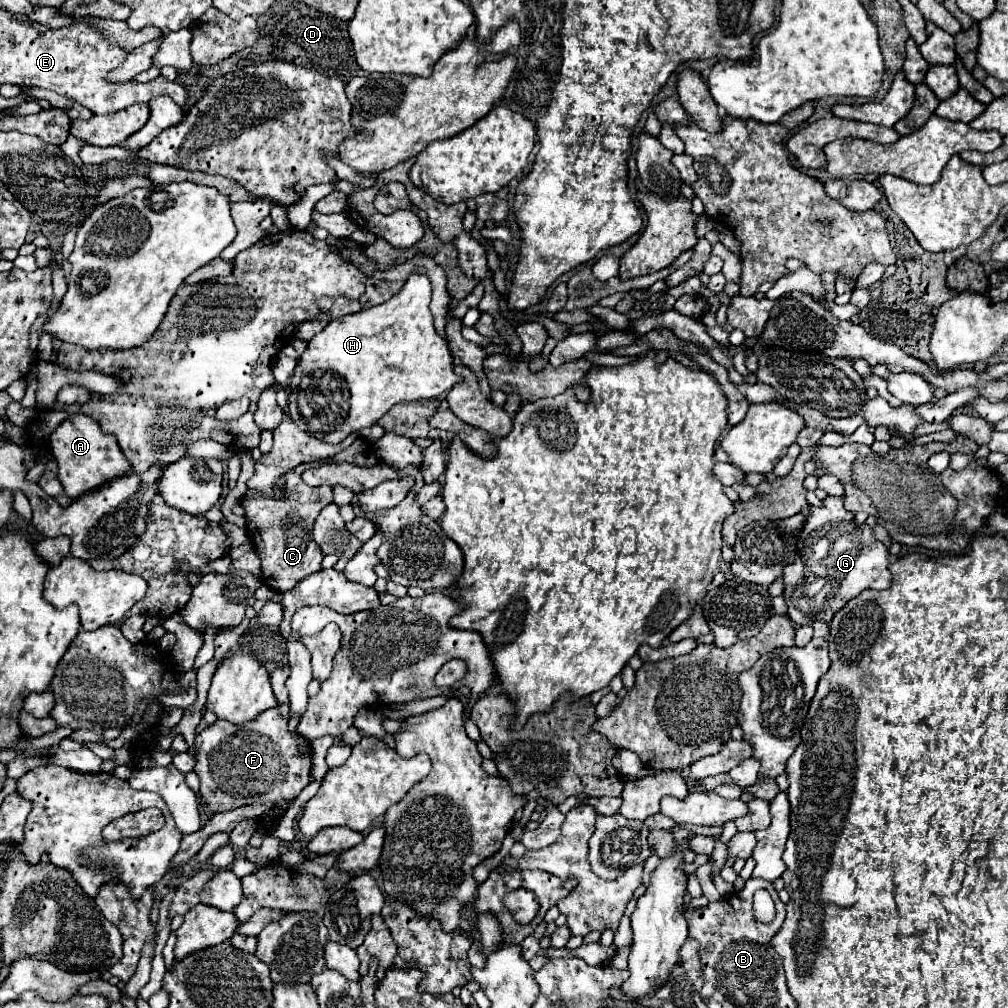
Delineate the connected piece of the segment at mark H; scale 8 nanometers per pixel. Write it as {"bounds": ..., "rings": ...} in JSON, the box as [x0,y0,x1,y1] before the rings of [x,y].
{"bounds":[287,274,459,444],"rings":[[[413,274],[405,282],[403,290],[399,290],[387,302],[367,310],[359,310],[357,314],[347,314],[339,320],[331,320],[325,330],[309,342],[289,380],[287,414],[297,422],[297,426],[319,440],[337,444],[351,432],[373,426],[393,404],[437,398],[449,392],[453,384],[459,382],[459,378],[453,372],[453,356],[449,352],[449,346],[433,326],[429,302],[429,278],[423,274]]]}

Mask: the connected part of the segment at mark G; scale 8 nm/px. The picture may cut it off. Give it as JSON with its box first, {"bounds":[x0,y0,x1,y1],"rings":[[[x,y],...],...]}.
{"bounds":[783,496,889,626],"rings":[[[827,496],[823,506],[811,508],[805,526],[797,538],[797,562],[785,566],[783,598],[787,602],[787,616],[797,626],[813,624],[815,620],[831,622],[833,614],[841,610],[851,598],[865,588],[889,588],[889,552],[883,542],[873,538],[873,530],[857,528],[855,514],[843,508],[843,500]]]}

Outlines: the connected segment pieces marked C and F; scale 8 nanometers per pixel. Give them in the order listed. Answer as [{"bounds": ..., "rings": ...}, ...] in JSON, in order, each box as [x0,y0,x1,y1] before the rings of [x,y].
[{"bounds":[241,464,333,592],"rings":[[[301,464],[293,470],[289,470],[289,474],[282,476],[281,486],[285,486],[285,488],[277,486],[274,491],[286,493],[285,490],[290,490],[293,494],[285,498],[285,501],[259,497],[254,489],[248,489],[247,494],[241,498],[241,506],[243,506],[245,518],[247,518],[247,534],[249,534],[249,540],[255,548],[255,552],[261,558],[261,576],[263,576],[261,580],[265,586],[279,590],[279,592],[291,590],[299,580],[321,570],[323,552],[311,540],[311,529],[319,512],[327,504],[333,502],[333,492],[332,487],[328,485],[311,488],[305,484],[301,480],[301,474],[307,468],[311,468],[311,464]]]},{"bounds":[195,704,311,812],"rings":[[[279,704],[275,708],[265,710],[255,720],[245,722],[241,726],[231,724],[227,720],[217,720],[215,724],[207,726],[195,738],[199,760],[195,764],[195,772],[201,780],[201,798],[205,798],[211,812],[225,812],[235,810],[245,804],[261,802],[283,802],[295,800],[297,794],[311,782],[311,746],[305,738],[295,732],[289,732],[289,704]]]}]

